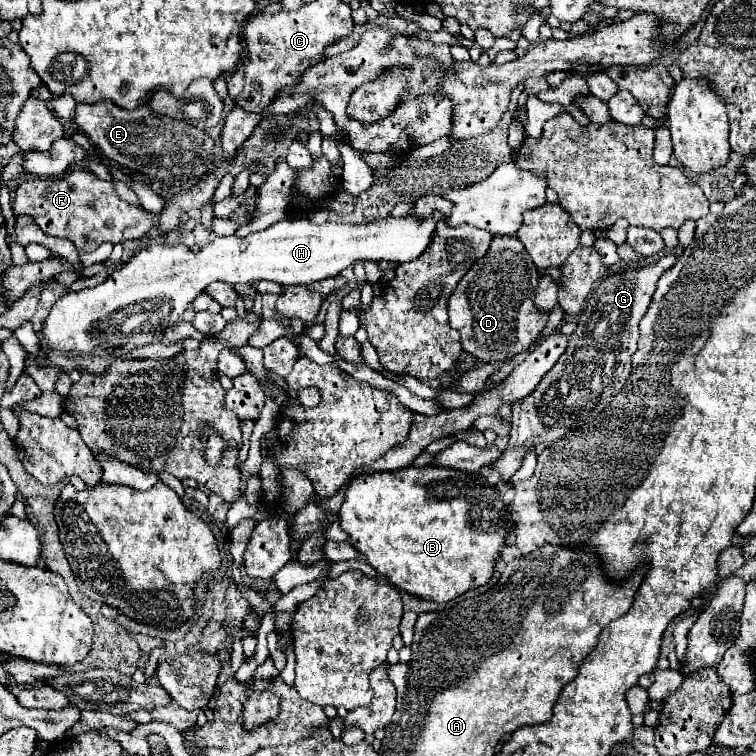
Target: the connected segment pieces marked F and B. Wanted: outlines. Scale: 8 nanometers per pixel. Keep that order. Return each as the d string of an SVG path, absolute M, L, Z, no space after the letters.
M72 168L56 178L28 178L16 190L14 214L30 214L34 222L50 236L68 238L78 250L92 252L102 242L124 242L142 238L156 220L156 214L120 200L112 182L98 180L90 170Z
M434 464L424 468L406 466L394 472L356 474L348 482L338 514L342 530L350 536L350 544L380 576L396 588L402 588L402 592L434 602L448 602L470 588L484 586L492 576L500 548L510 540L510 512L486 478L462 470L438 468Z

